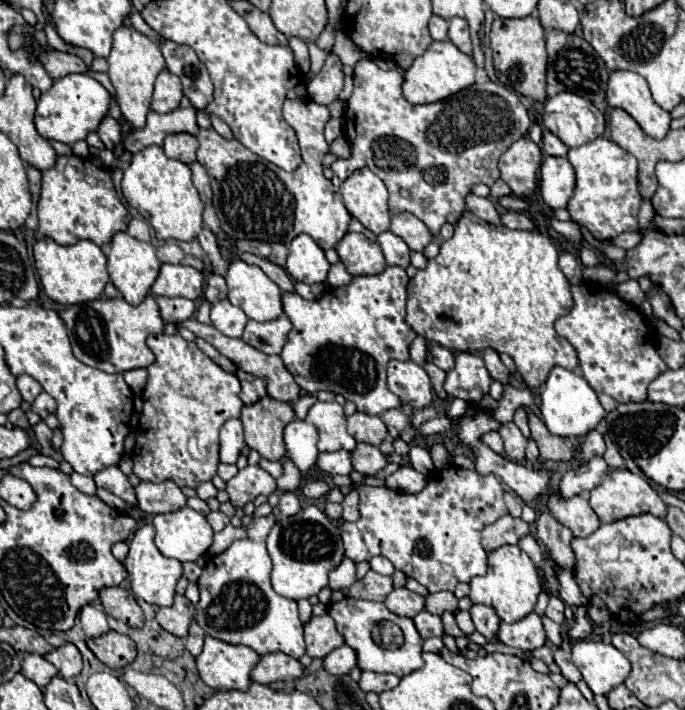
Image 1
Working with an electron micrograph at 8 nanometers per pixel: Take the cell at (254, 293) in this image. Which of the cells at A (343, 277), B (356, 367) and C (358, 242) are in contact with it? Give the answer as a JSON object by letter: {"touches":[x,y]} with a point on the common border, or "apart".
{"A":"apart","B":{"touches":[281,302]},"C":"apart"}

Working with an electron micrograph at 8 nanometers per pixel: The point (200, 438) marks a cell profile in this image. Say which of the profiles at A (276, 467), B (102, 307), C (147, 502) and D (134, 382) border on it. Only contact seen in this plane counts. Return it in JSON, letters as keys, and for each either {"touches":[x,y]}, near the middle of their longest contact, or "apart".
{"A":"apart","B":{"touches":[150,349]},"C":{"touches":[161,481]},"D":{"touches":[146,383]}}

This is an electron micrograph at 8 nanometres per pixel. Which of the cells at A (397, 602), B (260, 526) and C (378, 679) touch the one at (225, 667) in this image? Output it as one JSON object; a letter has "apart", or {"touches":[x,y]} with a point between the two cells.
{"A":"apart","B":{"touches":[235,644]},"C":"apart"}

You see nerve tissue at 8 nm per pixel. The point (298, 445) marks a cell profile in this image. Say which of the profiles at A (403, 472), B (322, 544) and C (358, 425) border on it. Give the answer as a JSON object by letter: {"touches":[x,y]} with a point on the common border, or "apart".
{"A":"apart","B":"apart","C":"apart"}

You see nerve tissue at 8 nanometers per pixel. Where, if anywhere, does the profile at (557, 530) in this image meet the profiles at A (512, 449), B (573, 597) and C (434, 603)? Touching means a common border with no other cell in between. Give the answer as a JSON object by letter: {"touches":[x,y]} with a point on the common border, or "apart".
{"A":"apart","B":{"touches":[566,569]},"C":"apart"}

